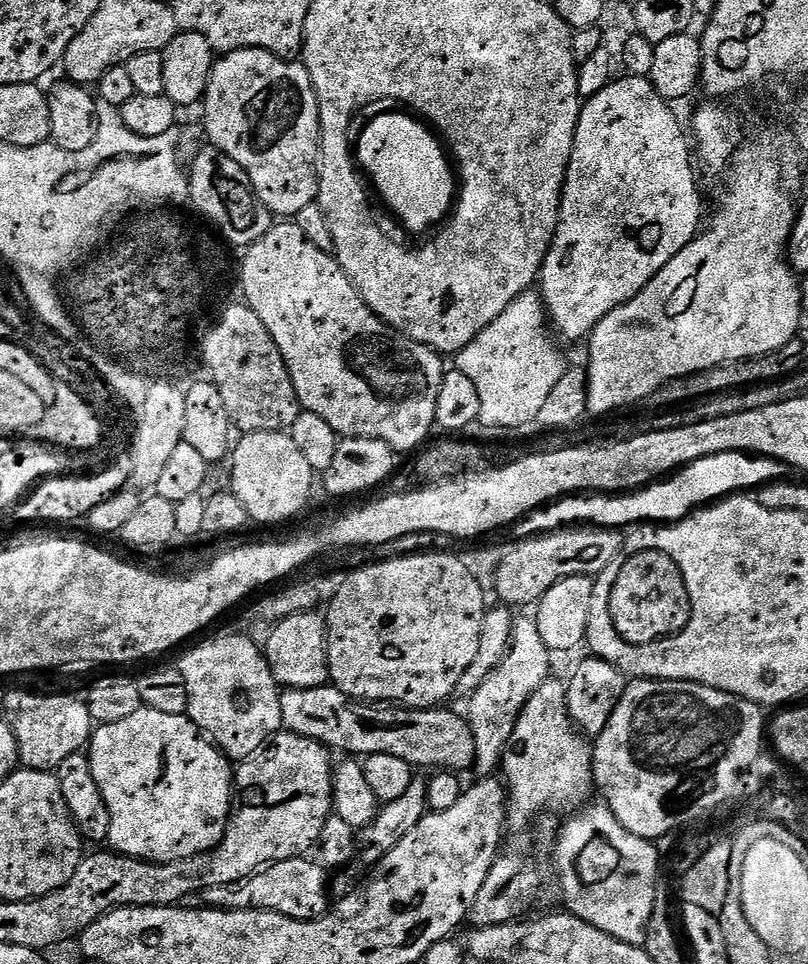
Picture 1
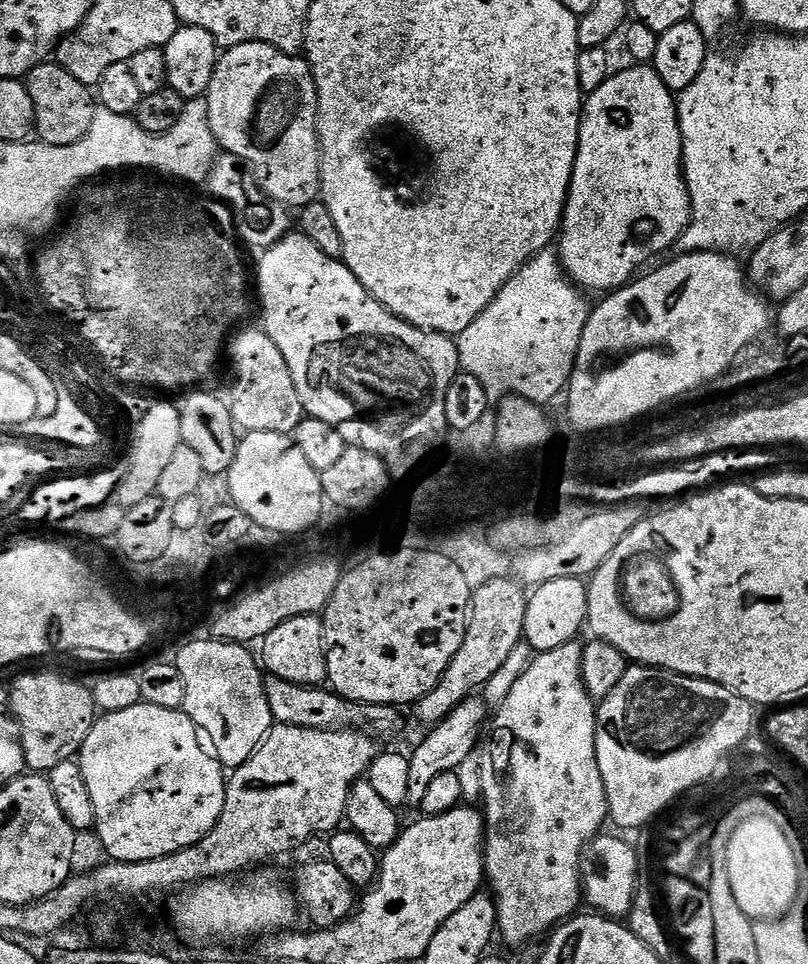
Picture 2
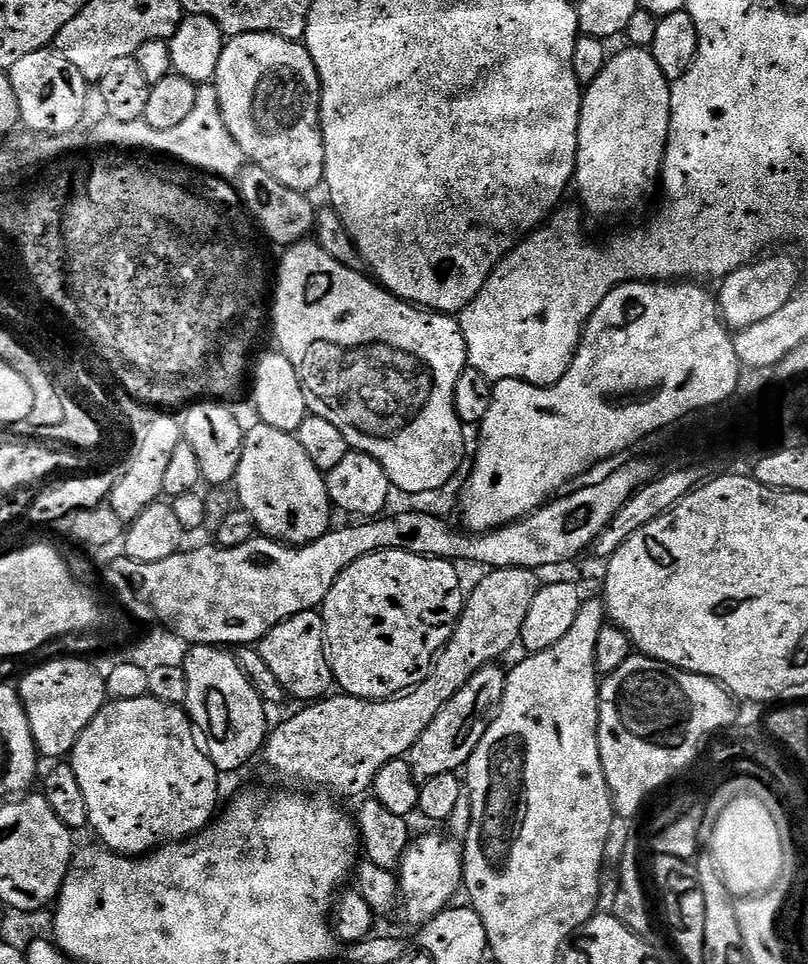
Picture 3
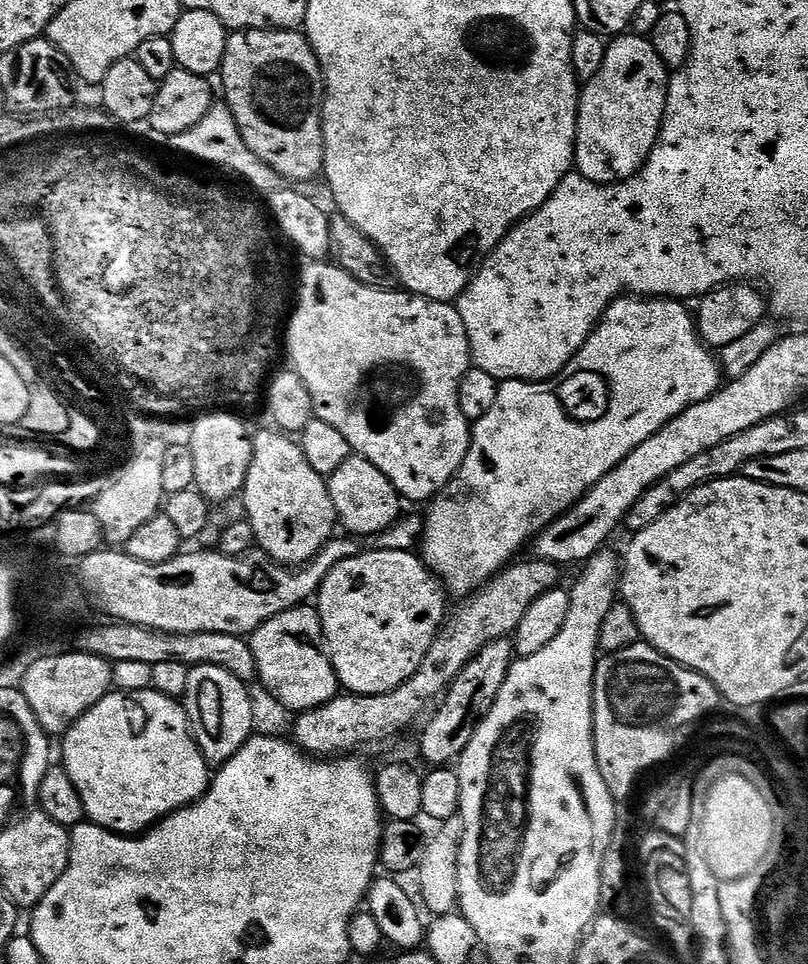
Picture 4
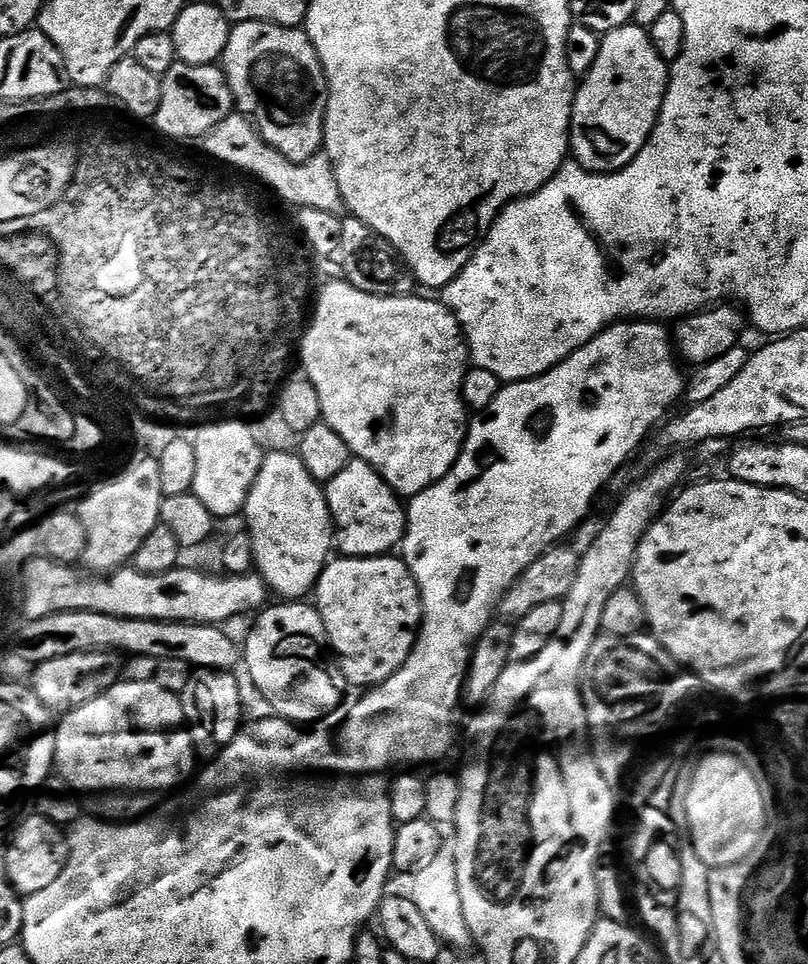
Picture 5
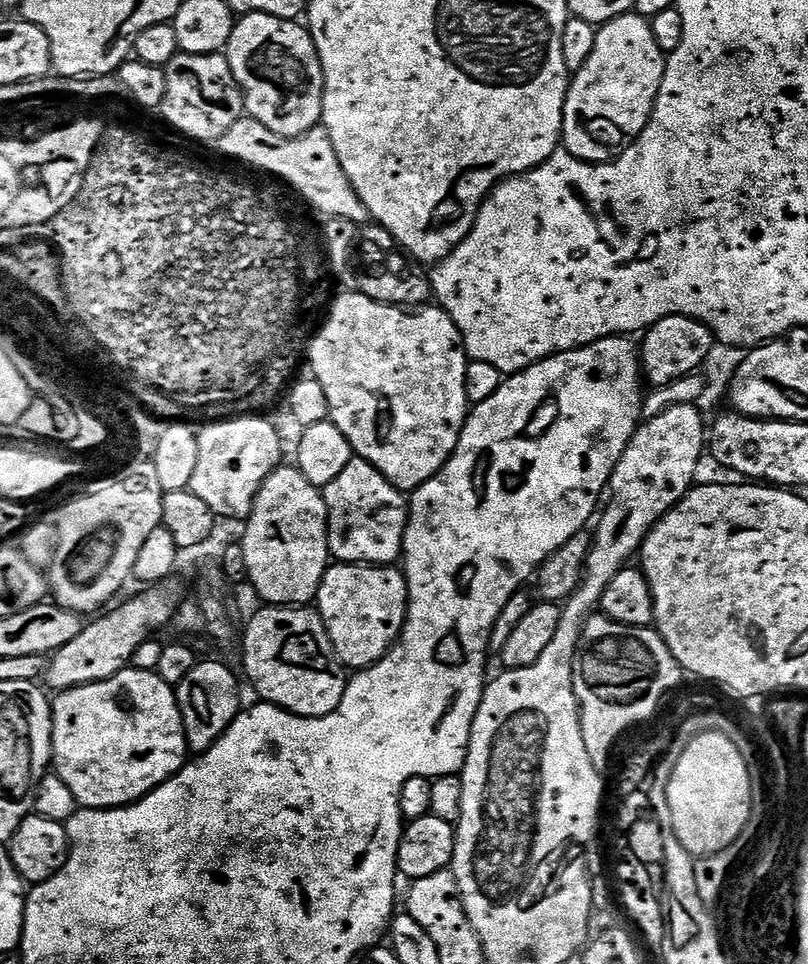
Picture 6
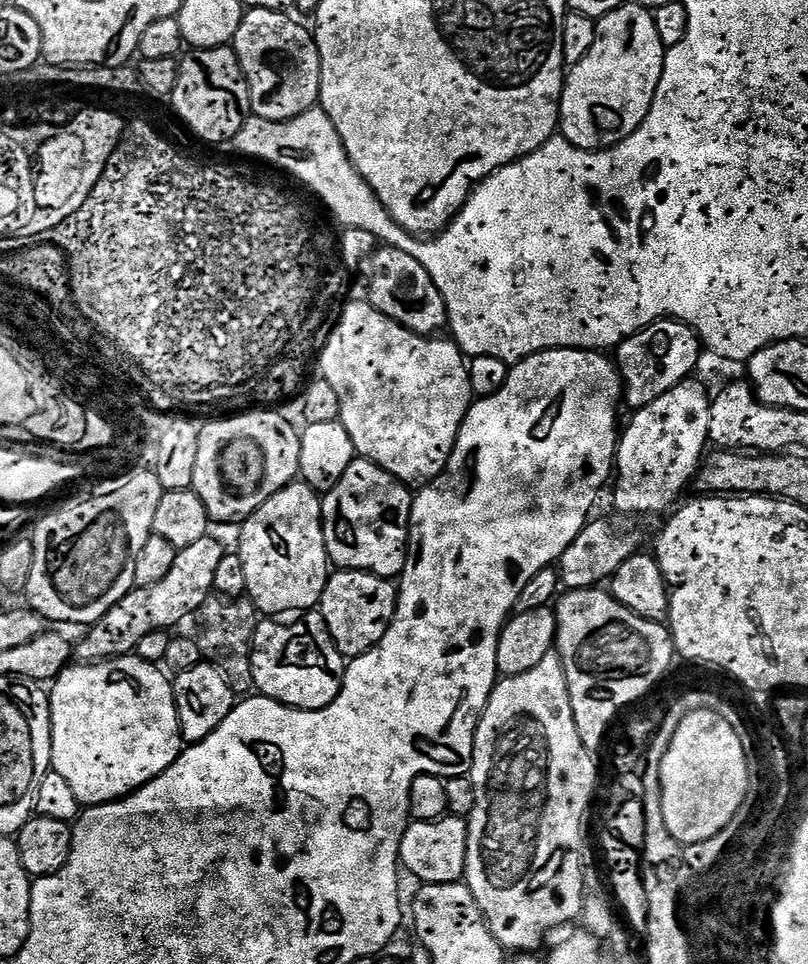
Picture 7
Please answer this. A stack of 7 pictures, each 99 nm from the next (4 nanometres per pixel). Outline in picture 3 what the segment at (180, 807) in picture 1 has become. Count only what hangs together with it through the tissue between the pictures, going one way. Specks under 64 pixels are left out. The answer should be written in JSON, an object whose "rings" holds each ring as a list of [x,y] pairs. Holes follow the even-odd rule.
{"rings":[[[150,695],[105,703],[94,722],[82,730],[70,763],[74,778],[78,778],[78,786],[82,786],[82,794],[86,797],[91,831],[100,835],[99,843],[103,847],[119,856],[143,856],[166,844],[187,840],[197,832],[203,832],[217,815],[222,776],[204,751],[198,733],[181,705],[158,702]]]}

